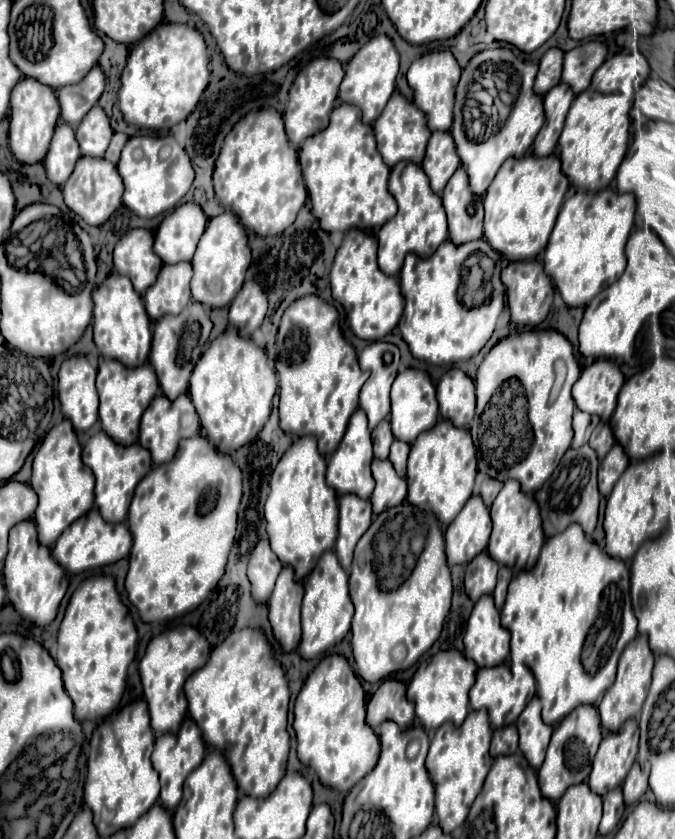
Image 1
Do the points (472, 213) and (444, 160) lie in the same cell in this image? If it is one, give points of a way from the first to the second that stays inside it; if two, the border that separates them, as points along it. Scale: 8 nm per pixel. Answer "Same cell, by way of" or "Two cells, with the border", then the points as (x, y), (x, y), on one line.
Two cells, with the border (441, 195), (448, 180), (461, 165)

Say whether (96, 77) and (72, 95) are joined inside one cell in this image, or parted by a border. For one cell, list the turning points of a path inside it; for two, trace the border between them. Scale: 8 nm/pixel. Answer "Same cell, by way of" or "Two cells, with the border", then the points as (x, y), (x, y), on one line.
Same cell, by way of (83, 90)

